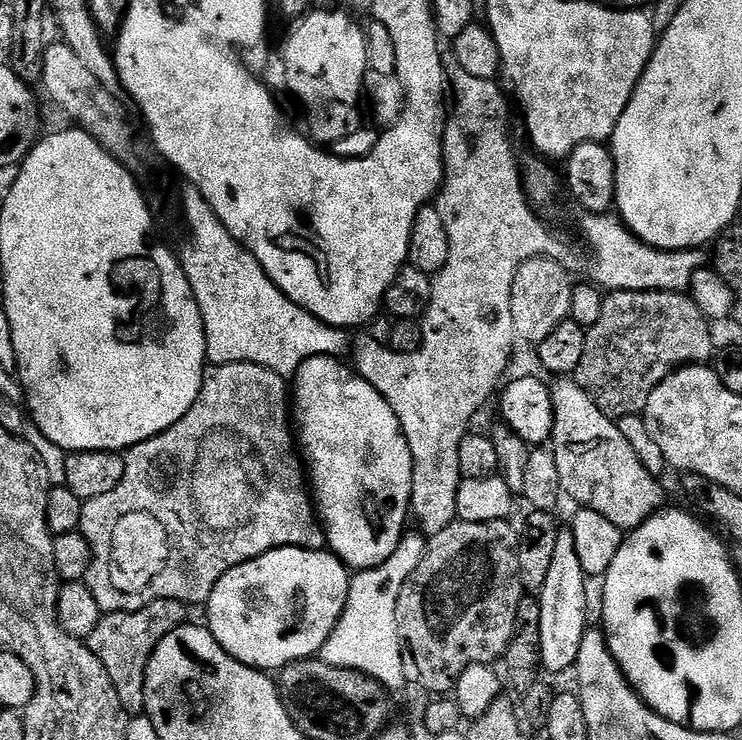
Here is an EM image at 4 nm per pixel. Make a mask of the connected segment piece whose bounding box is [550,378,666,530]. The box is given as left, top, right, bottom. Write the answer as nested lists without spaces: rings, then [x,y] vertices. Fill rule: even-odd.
[[[560,378],[555,383],[551,385],[553,432],[550,447],[558,462],[563,495],[577,500],[577,505],[585,509],[604,515],[621,530],[645,524],[665,507],[663,486],[640,461],[635,446],[616,425],[619,423],[593,402],[582,385],[572,378]]]

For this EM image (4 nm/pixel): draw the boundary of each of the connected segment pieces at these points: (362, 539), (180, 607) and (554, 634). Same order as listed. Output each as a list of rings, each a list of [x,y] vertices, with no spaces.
[[[311,356],[303,360],[298,366],[294,383],[290,388],[290,408],[294,413],[294,436],[298,441],[298,448],[302,453],[303,463],[306,465],[306,476],[310,481],[310,495],[315,507],[318,509],[319,519],[322,521],[327,547],[331,549],[339,560],[343,560],[349,569],[363,570],[366,568],[376,568],[379,564],[384,564],[386,558],[390,558],[390,554],[394,554],[394,550],[398,550],[400,539],[406,535],[404,523],[410,520],[414,470],[412,469],[410,446],[404,437],[398,414],[394,412],[390,402],[386,402],[386,398],[382,393],[376,390],[370,382],[361,378],[349,365],[348,369],[343,364],[344,362],[343,359],[334,356]]]
[[[155,600],[142,610],[133,612],[109,612],[101,615],[98,626],[94,626],[94,634],[87,638],[90,651],[99,658],[102,666],[106,666],[106,674],[110,674],[110,682],[114,682],[114,690],[118,690],[118,698],[124,711],[129,714],[144,712],[146,702],[146,670],[158,642],[170,634],[170,630],[180,627],[189,619],[189,609],[177,600]]]
[[[561,530],[554,545],[554,558],[550,561],[550,574],[546,586],[538,593],[540,602],[540,633],[542,634],[541,665],[552,672],[564,672],[573,667],[582,646],[582,638],[589,627],[588,581],[575,549],[575,538],[568,530]]]

